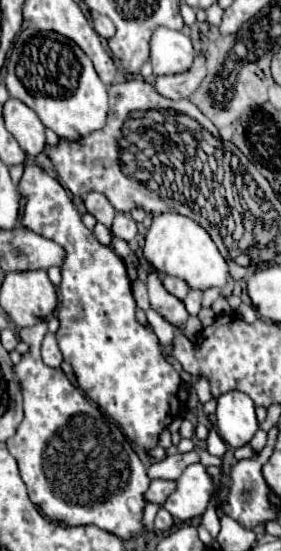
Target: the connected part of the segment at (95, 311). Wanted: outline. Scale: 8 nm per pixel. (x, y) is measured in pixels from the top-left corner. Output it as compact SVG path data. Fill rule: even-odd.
M27 164L23 178L19 182L19 194L25 198L25 208L21 216L21 224L57 244L61 244L67 252L65 264L61 266L63 282L61 282L61 306L57 312L57 318L61 322L57 330L57 342L63 352L63 360L71 364L77 384L83 390L83 394L93 400L99 408L103 408L113 420L119 422L123 432L129 440L133 440L137 446L141 446L145 452L153 450L159 442L159 434L173 422L173 418L179 416L179 398L177 390L181 384L181 376L175 372L175 368L161 356L159 352L159 340L155 332L149 326L141 326L135 320L135 298L131 292L131 282L127 278L125 262L117 258L117 254L109 246L101 246L95 238L95 234L81 222L81 214L73 206L69 194L65 188L51 178L45 170L41 170L37 164Z

